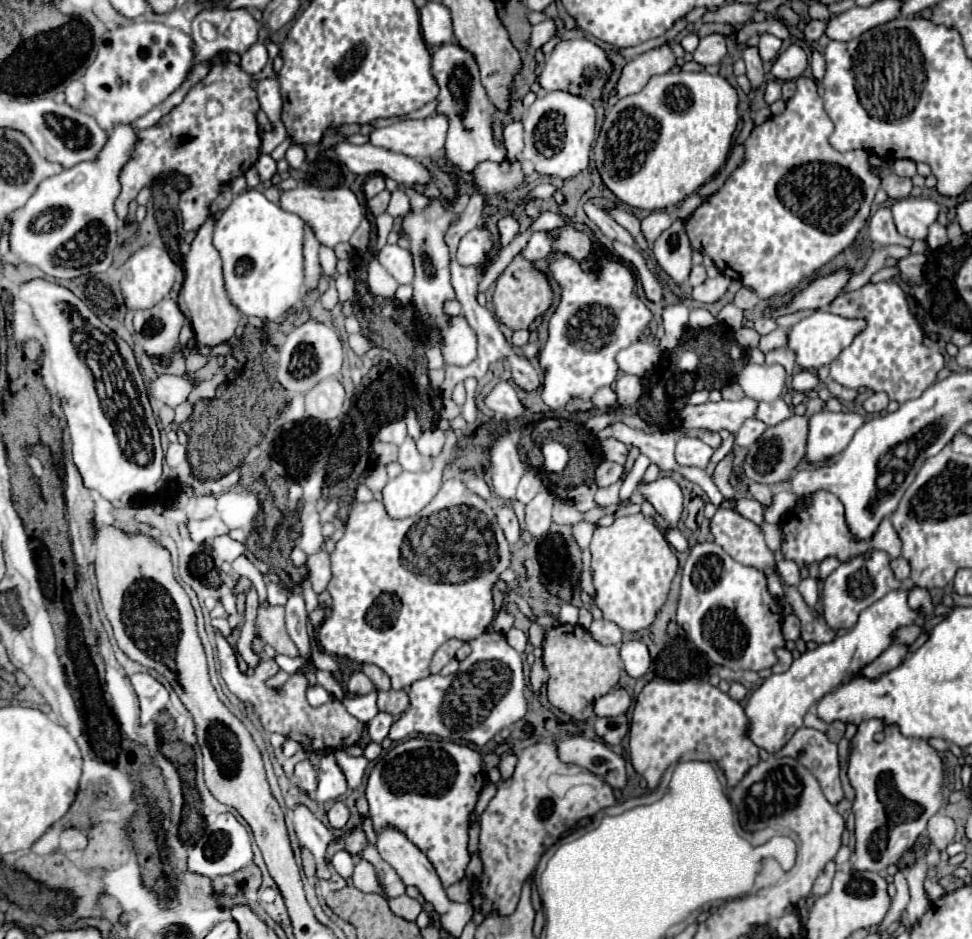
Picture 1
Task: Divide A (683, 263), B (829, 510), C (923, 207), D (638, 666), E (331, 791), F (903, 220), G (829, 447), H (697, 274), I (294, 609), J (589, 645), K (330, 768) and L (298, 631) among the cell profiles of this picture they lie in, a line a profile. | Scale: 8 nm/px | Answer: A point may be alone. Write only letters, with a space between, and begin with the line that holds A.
A
B
C F
D
E K
G
H
I L
J

